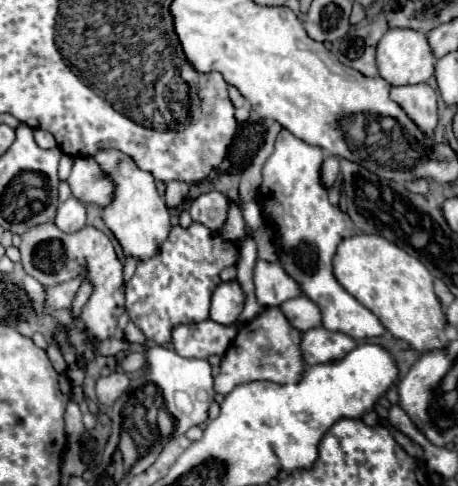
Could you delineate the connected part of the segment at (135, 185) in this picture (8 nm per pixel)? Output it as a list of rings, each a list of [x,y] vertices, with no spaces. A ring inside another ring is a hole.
[[[99,150],[93,158],[103,168],[103,172],[107,172],[115,180],[115,198],[107,208],[103,208],[103,220],[119,240],[123,254],[135,258],[137,262],[157,256],[173,226],[169,220],[169,208],[157,194],[153,176],[139,170],[135,162],[119,150]]]

